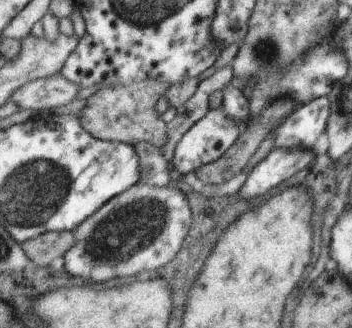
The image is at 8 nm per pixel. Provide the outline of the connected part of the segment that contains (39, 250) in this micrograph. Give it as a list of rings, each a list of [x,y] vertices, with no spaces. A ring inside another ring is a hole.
[[[63,230],[44,233],[37,239],[25,242],[22,246],[33,262],[44,266],[55,261],[57,257],[65,257],[77,242],[78,237],[74,230]]]

